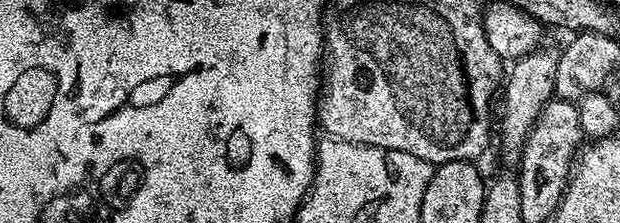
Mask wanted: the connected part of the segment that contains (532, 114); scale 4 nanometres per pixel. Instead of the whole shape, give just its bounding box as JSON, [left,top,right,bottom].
[500,49,558,164]

